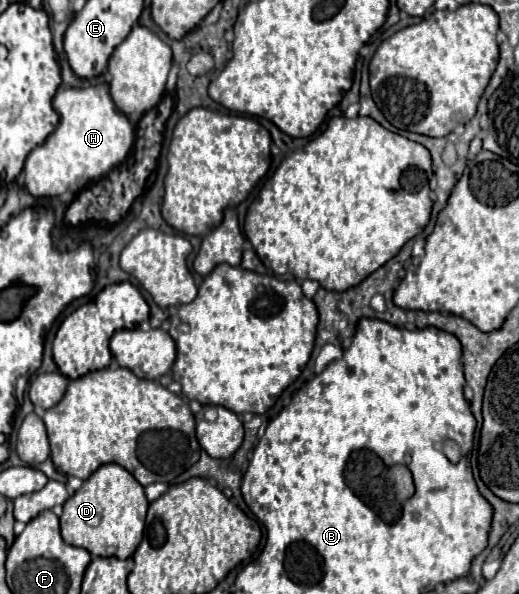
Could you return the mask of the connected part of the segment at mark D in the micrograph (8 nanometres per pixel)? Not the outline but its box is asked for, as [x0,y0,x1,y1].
[60,464,148,558]

